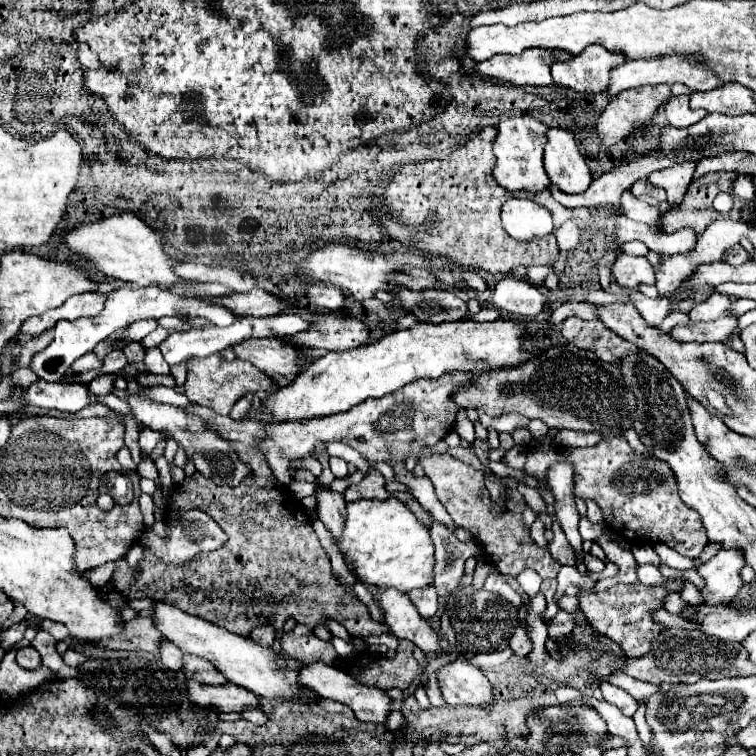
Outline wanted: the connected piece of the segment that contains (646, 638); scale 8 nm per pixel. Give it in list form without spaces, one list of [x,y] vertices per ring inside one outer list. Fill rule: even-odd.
[[[669,581],[667,585],[651,585],[651,587],[633,583],[633,585],[615,585],[601,593],[591,593],[581,589],[577,597],[579,597],[581,611],[585,613],[587,621],[595,627],[595,631],[619,643],[625,649],[627,657],[637,659],[649,653],[653,637],[657,637],[657,633],[663,631],[663,625],[657,625],[653,621],[653,613],[657,609],[663,609],[663,597],[667,593],[677,593],[681,589],[683,589],[683,583],[679,581]]]

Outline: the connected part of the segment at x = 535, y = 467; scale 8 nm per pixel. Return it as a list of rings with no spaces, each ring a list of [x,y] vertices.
[[[559,449],[557,451],[549,451],[549,453],[545,453],[545,451],[529,451],[529,465],[527,465],[527,471],[531,473],[531,475],[535,475],[535,477],[541,477],[543,481],[545,481],[545,469],[551,465],[551,463],[555,463],[555,461],[559,461]]]

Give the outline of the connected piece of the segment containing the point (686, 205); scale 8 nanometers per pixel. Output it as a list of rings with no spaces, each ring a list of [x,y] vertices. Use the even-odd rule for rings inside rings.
[[[723,171],[723,173],[709,173],[697,181],[693,181],[685,193],[683,203],[671,207],[669,213],[661,215],[661,231],[675,233],[677,229],[691,227],[697,237],[705,231],[705,227],[721,217],[713,209],[713,199],[721,191],[733,191],[733,183],[739,171]]]

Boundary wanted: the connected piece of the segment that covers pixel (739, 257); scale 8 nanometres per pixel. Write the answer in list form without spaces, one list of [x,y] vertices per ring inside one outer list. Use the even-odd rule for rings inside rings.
[[[737,245],[733,251],[729,251],[729,253],[727,253],[727,257],[725,257],[723,261],[725,261],[725,263],[729,263],[729,265],[741,265],[741,263],[751,261],[751,257],[747,255],[747,251],[745,251],[741,245]]]

